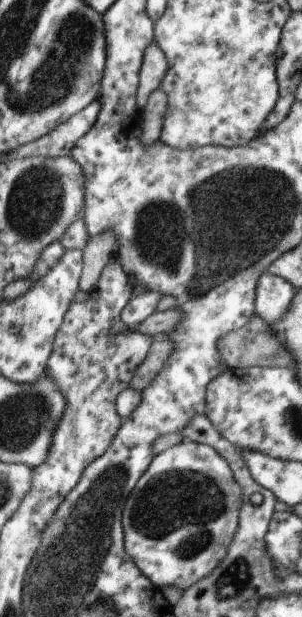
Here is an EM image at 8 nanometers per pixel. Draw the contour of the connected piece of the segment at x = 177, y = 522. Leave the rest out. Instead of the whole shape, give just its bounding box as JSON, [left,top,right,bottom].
[124,441,242,591]

